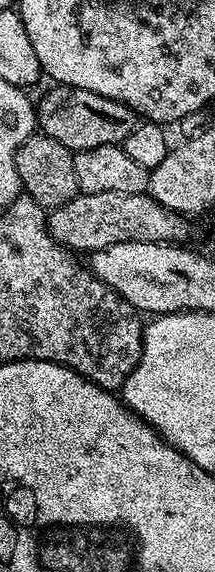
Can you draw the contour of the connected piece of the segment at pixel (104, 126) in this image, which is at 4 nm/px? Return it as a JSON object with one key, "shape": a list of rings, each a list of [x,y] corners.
{"shape":[[[55,84],[50,88],[54,89],[37,98],[36,125],[41,133],[56,139],[56,143],[64,143],[64,147],[71,151],[121,145],[123,139],[134,130],[136,114],[124,103],[71,85]]]}

